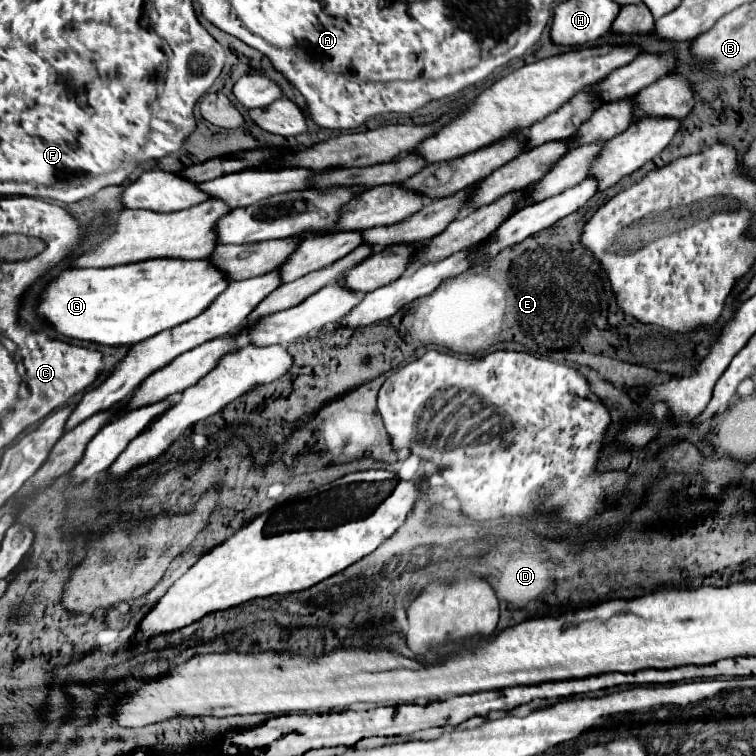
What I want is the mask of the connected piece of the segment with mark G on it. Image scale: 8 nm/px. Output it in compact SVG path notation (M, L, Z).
M145 260L109 268L71 268L61 270L43 286L37 316L51 324L57 334L73 340L95 342L101 346L131 346L199 316L227 284L225 274L209 264L209 260Z

